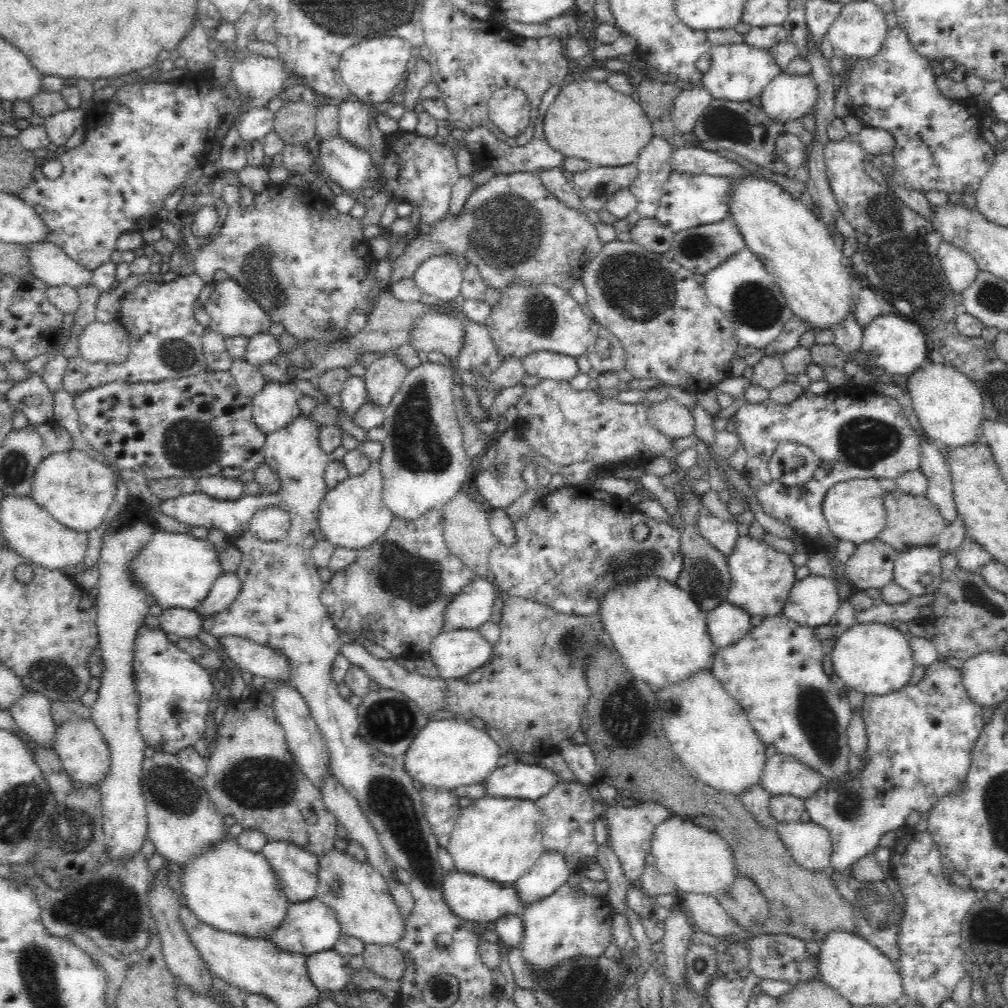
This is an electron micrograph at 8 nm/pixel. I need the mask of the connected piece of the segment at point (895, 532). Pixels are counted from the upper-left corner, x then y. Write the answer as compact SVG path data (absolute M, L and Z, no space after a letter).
M898 490L885 493L883 496L886 526L878 533L877 539L891 546L899 553L914 546L934 546L942 534L946 519L940 514L937 506L926 496L902 494Z

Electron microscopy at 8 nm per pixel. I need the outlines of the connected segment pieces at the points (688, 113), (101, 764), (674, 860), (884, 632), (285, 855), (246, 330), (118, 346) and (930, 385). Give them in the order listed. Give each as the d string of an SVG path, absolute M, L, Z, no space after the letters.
M704 87L681 90L679 98L675 101L674 123L680 134L692 130L694 121L710 107L715 99Z
M68 720L62 726L57 726L53 750L73 781L99 788L110 773L108 745L92 720Z
M670 816L654 831L651 843L655 867L677 890L677 894L724 896L736 880L737 868L730 844L715 831L706 831L692 823L690 817Z
M857 623L835 639L836 644L831 653L834 676L841 678L849 688L882 696L910 683L917 664L912 656L908 634L900 632L895 624Z
M268 841L261 854L291 903L316 897L320 859L312 852L287 841Z
M231 278L218 282L210 294L208 302L202 308L210 317L209 328L226 337L244 336L250 339L259 333L264 333L270 327L270 318L258 307L258 303L252 300L251 294Z
M94 320L82 335L79 335L80 356L84 363L122 365L130 359L131 339L127 329L118 321L112 323L96 322Z
M929 362L910 376L907 389L909 390L908 398L912 401L921 427L932 441L938 442L947 449L960 449L981 442L979 430L981 421L984 419L983 400L977 386L966 375L956 371L950 364L935 365Z

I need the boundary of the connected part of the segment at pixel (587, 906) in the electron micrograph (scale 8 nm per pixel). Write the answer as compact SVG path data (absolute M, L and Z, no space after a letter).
M564 883L552 894L524 904L524 908L524 940L518 947L536 971L551 969L575 956L602 956L615 942L612 921L616 913L604 895L586 893L580 887Z

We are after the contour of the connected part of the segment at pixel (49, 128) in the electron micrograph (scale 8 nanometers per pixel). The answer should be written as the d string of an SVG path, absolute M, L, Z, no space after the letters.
M68 108L45 118L44 127L52 144L63 146L78 127L86 124L88 112Z

